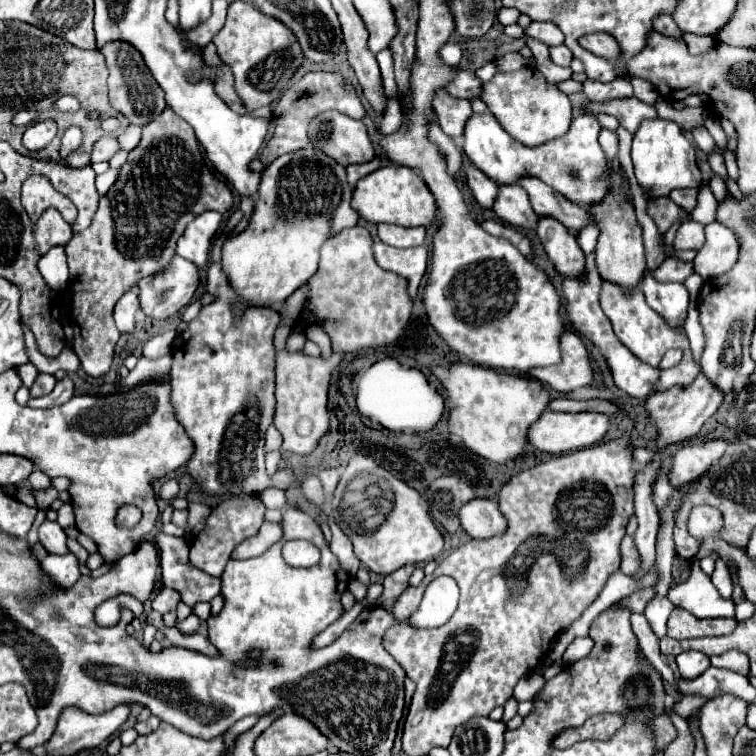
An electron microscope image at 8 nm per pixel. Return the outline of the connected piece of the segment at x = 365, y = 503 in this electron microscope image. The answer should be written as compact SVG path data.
M363 456L349 460L333 494L331 516L353 542L361 566L381 576L405 564L425 564L437 558L445 544L443 532L421 504L419 492Z

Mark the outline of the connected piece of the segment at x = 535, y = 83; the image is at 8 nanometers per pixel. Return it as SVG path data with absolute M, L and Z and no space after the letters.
M537 68L495 74L489 82L483 84L481 100L499 120L499 124L525 146L539 146L559 138L569 130L571 124L571 102L567 94L559 92L555 84L547 82Z

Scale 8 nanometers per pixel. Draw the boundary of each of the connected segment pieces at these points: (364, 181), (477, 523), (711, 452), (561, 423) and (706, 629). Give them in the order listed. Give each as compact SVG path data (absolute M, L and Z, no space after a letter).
M387 164L361 178L353 190L351 206L365 222L397 226L431 226L435 222L435 198L419 174L407 166Z
M473 498L459 508L459 522L471 538L491 538L505 530L505 518L501 516L497 502L487 498Z
M715 440L715 442L705 442L699 446L685 446L677 450L671 462L669 484L677 488L685 484L687 480L697 478L703 470L707 470L707 466L713 464L713 460L719 460L725 454L727 446L729 442Z
M545 410L539 420L535 422L535 426L531 426L531 430L527 430L527 442L541 450L541 452L549 452L555 456L567 454L567 452L575 452L581 448L589 448L597 442L601 442L601 438L605 436L609 428L609 418L607 414L595 414L595 412L579 412L579 414L565 414L565 412L551 412Z
M675 608L667 620L667 634L675 640L699 638L699 636L723 636L731 634L737 626L735 618L695 618L683 608Z

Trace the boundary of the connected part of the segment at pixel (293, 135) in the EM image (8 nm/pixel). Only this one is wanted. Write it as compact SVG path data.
M307 72L301 80L297 80L291 88L285 90L285 94L281 96L281 100L277 102L275 110L273 110L273 120L275 120L275 132L271 136L271 140L265 144L265 148L259 154L259 160L263 164L263 168L267 168L277 156L283 154L291 154L299 148L307 146L307 124L311 118L315 118L317 114L325 112L325 110L339 110L355 120L361 120L365 116L363 104L359 100L359 96L355 94L353 86L343 86L347 80L339 74L327 74L327 72Z

